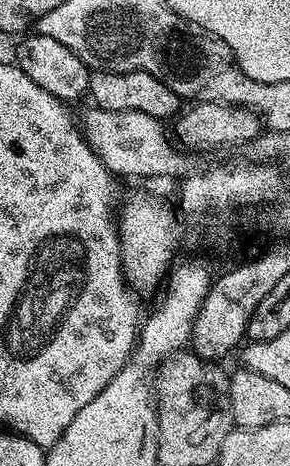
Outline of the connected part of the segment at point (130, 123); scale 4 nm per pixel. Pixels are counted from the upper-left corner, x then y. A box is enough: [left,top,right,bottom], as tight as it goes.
[83,106,195,179]

